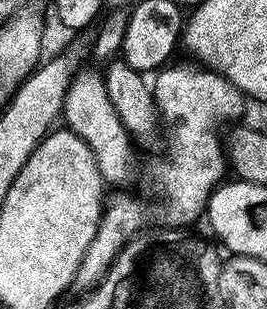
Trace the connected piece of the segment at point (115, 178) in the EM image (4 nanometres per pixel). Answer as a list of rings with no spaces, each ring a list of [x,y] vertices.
[[[76,74],[71,80],[71,88],[63,102],[62,122],[70,130],[82,135],[97,161],[104,184],[115,186],[115,189],[127,189],[135,179],[135,151],[131,148],[133,138],[117,115],[109,97],[106,96],[104,76]]]

